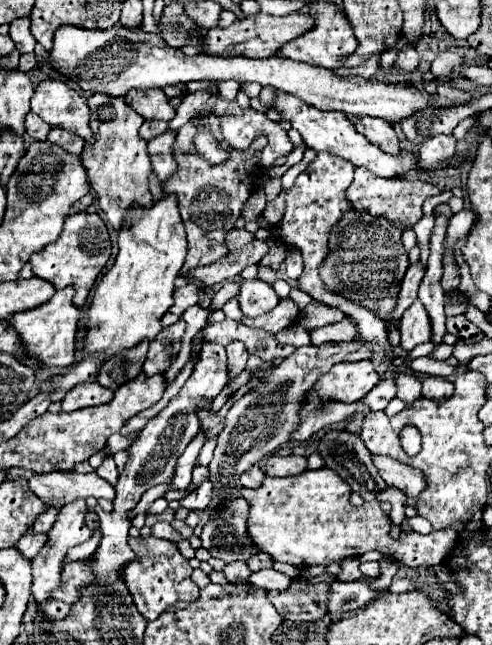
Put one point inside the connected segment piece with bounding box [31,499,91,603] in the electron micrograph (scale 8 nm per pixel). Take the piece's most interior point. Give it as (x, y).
(69, 530)

